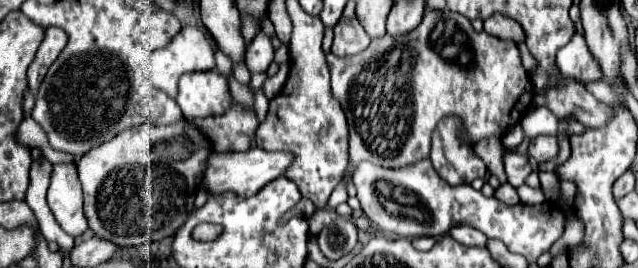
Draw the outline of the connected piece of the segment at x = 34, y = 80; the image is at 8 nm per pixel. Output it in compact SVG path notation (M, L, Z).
M48 27L46 29L46 37L44 37L32 65L28 67L28 89L32 93L38 91L48 67L56 61L56 57L66 47L66 43L68 43L68 35L64 29L60 29L60 27Z

